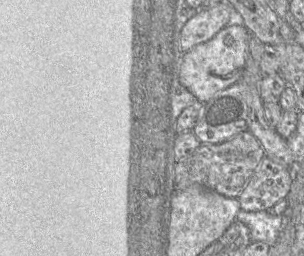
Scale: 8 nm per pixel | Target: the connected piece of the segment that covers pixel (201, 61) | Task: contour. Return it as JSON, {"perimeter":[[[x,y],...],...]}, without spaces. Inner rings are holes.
{"perimeter":[[[239,21],[221,29],[212,39],[193,47],[183,56],[180,81],[199,101],[207,102],[218,91],[239,82],[245,74],[248,45],[252,35]]]}

